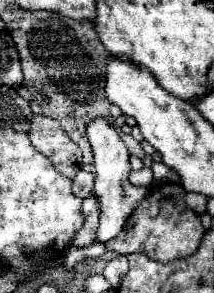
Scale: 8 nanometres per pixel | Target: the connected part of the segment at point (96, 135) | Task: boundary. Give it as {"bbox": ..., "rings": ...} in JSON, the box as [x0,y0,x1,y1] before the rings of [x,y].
{"bbox":[86,117,150,241],"rings":[[[96,117],[88,123],[86,127],[86,135],[88,135],[88,141],[92,145],[92,151],[94,151],[94,165],[96,165],[96,183],[94,183],[94,195],[100,199],[100,227],[98,227],[98,233],[96,233],[96,241],[110,241],[112,237],[116,237],[124,223],[128,221],[128,217],[132,215],[132,211],[136,209],[138,203],[142,203],[150,189],[144,189],[144,187],[132,187],[128,183],[128,175],[132,171],[130,167],[130,155],[128,155],[128,149],[122,141],[122,137],[116,133],[114,125],[108,123],[106,119],[102,117]]]}

